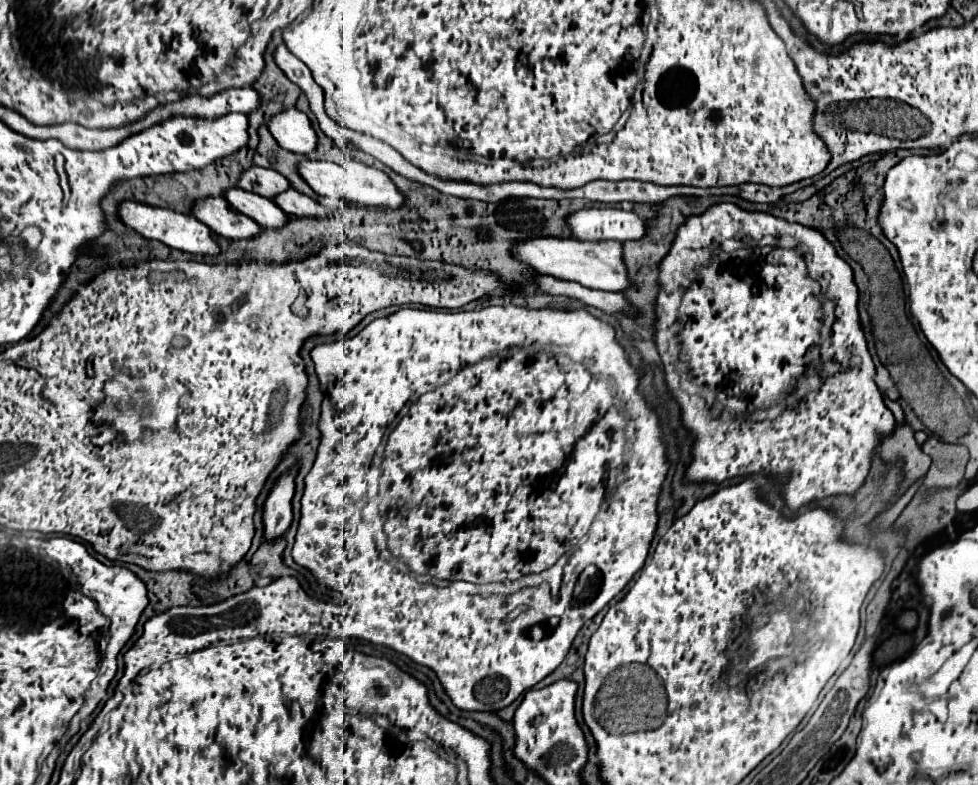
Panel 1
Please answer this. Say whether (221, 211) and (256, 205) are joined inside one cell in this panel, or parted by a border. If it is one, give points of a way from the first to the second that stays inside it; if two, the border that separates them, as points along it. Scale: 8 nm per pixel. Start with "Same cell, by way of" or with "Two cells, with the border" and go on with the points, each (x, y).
Two cells, with the border (224, 197), (237, 212), (252, 218), (262, 229)

